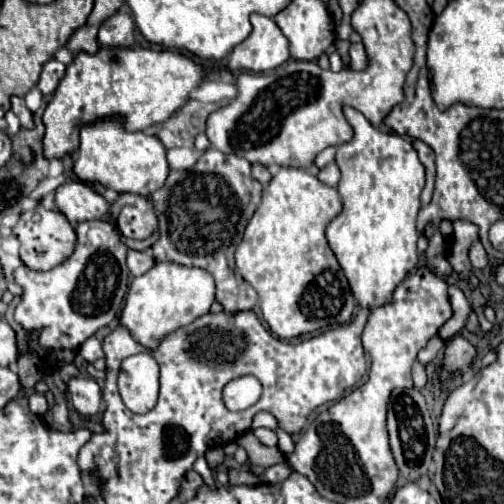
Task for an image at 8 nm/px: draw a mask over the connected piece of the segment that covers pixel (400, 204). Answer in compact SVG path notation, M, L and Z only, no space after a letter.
M348 105L344 115L354 129L352 141L338 145L336 151L336 165L342 171L338 193L344 209L326 227L326 239L360 307L378 307L390 301L396 285L418 263L416 215L426 175L408 139L378 129Z

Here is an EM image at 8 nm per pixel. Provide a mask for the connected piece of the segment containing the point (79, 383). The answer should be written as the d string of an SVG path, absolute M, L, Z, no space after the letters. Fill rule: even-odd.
M74 377L68 383L70 403L80 411L82 417L92 417L100 411L102 391L92 377Z

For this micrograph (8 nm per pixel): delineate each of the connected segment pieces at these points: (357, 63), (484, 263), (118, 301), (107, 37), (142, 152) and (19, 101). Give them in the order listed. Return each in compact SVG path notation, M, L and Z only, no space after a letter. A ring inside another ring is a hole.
M352 43L350 59L352 59L350 69L354 69L354 71L364 71L368 67L368 55L366 55L362 43Z
M476 241L472 247L470 247L470 261L472 261L472 267L474 269L484 269L484 267L488 267L488 255L486 255L486 251L484 251L484 247L482 247L482 243L480 241Z
M106 219L84 221L76 225L76 235L76 249L62 265L44 273L22 265L14 273L16 283L24 287L14 319L26 331L42 329L40 345L44 349L78 349L88 337L116 317L128 291L128 247L124 247L116 225Z
M118 11L116 15L108 17L98 33L100 45L132 45L134 43L136 23L134 17L126 11Z
M112 115L96 119L80 129L80 147L78 159L74 163L74 173L84 183L102 183L118 193L138 193L152 195L164 185L164 179L170 173L166 161L166 147L156 135L146 135L142 131L126 131L124 117Z
M12 97L12 111L14 111L14 115L20 119L20 125L22 125L24 129L32 129L32 127L34 127L32 111L26 107L26 103L24 103L22 97Z

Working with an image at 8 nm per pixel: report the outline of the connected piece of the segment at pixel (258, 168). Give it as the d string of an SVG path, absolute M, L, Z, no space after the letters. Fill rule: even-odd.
M260 163L252 165L252 177L254 177L254 179L258 179L264 187L266 187L266 185L270 183L270 179L272 179L272 175L270 175L268 167L264 167L264 165L260 165Z

